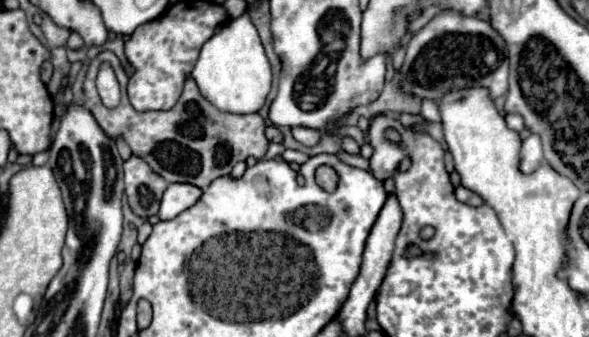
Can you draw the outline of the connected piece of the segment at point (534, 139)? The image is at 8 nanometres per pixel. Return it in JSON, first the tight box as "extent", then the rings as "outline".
{"extent":[520,134,544,174],"outline":[[[530,134],[520,148],[520,170],[524,174],[536,172],[544,164],[544,154],[542,154],[542,144],[536,134]]]}

